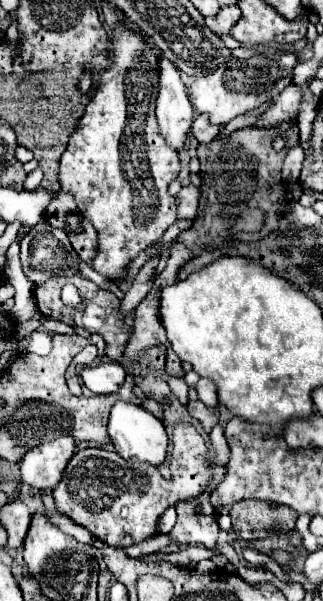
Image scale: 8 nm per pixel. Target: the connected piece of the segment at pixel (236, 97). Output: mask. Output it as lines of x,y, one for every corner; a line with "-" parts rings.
292,52
280,54
276,58
266,58
266,56
252,56
248,60
230,60
228,66
222,66
214,70
212,74
206,74
198,78
192,84
192,106
200,114
210,114
210,122
224,126
232,118
258,108
262,102
272,100
276,92
284,90
286,86
292,84
292,70
298,64
298,56

